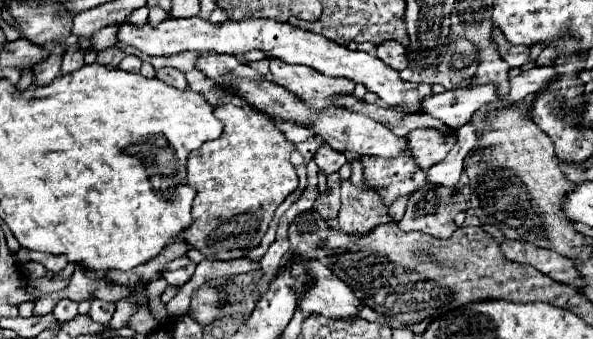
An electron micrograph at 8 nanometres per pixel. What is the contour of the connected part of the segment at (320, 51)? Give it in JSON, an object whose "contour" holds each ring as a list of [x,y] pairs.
{"contour":[[[167,17],[157,27],[151,23],[145,25],[121,23],[117,31],[117,39],[121,45],[131,45],[147,55],[175,55],[181,51],[199,51],[199,53],[213,51],[213,53],[227,53],[227,55],[243,55],[251,49],[261,49],[267,53],[267,57],[285,59],[287,63],[313,67],[323,75],[347,77],[353,79],[355,83],[363,83],[367,91],[377,93],[377,97],[383,99],[385,105],[403,107],[407,113],[415,113],[419,109],[421,99],[433,95],[431,85],[403,81],[395,69],[391,69],[377,57],[371,57],[363,51],[351,51],[345,45],[325,39],[323,35],[295,29],[289,23],[279,23],[273,19],[243,19],[243,21],[225,21],[213,25],[199,17],[187,17],[187,19]]]}

